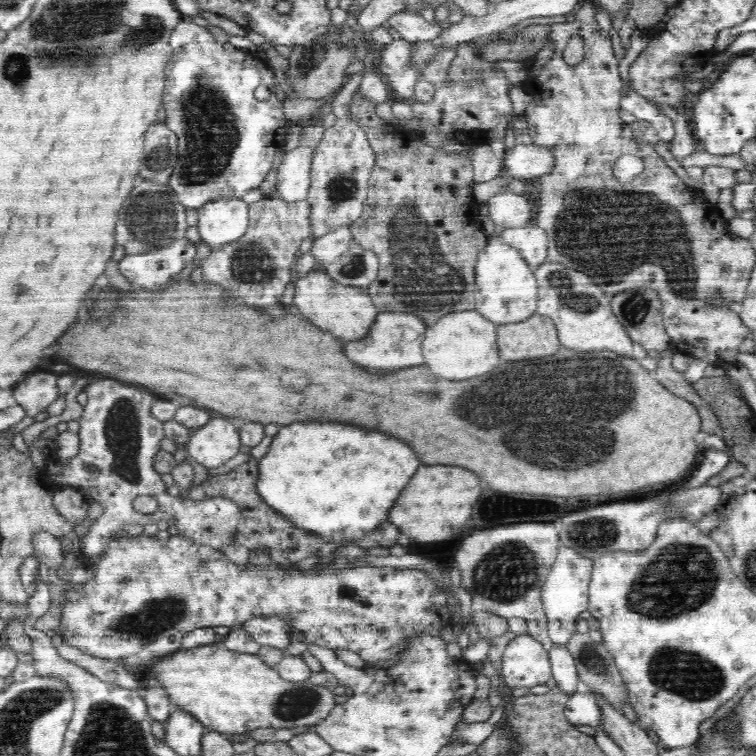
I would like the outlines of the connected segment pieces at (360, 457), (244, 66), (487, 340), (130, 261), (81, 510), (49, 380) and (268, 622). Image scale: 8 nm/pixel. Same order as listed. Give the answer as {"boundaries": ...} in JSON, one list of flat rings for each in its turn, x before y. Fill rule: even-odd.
{"boundaries":[[[296,422,282,426,258,464,260,498,288,521,328,541,345,543,371,533,418,470,416,452,398,438,334,424]],[[183,19,176,25,172,34,170,34,169,43,173,48,173,57,171,58,168,69,165,73,166,80,163,93,164,102,162,102,162,104,164,104,164,110,166,110,166,127,168,127,170,131,174,132,178,138,178,161,176,169,167,184,175,192,175,195,182,206,185,206,186,208,194,208,195,210,199,209,200,206,204,206,207,202,220,197,236,197,242,199,244,194,249,190,259,187,268,176,270,170,272,170,273,161,274,158,276,158,276,152,278,152,278,148,284,142,284,132,290,125,290,123,286,121,286,117,284,117,284,102,279,102,275,92,275,89,277,88,275,83,276,77,274,77,274,73,270,71,270,67,268,67,269,63,266,64,264,60,254,56,254,53,250,56,249,51,238,49,229,42,222,43,216,41,206,27,196,25,188,19],[258,86,267,86,272,89,270,99,266,102,259,102,259,100,254,97,254,90,256,90]],[[476,309,444,315,424,333,422,350,426,364,436,376,448,380,464,380,490,372,494,366,505,362,497,347,497,327]],[[188,238,168,241,165,247,142,254,128,254,120,260,120,272,134,286,158,290,196,258,196,248]],[[63,487,54,493,54,505,74,526,82,523,88,514,88,508,95,500,84,487]],[[38,372,18,382,11,391,17,404,25,410,28,416,39,418,45,408,59,396,57,381,56,374]],[[256,617,240,624,237,628,244,629,249,632,252,639,258,642,261,646,267,645,278,650,285,650,291,642,290,632,294,629,291,628,284,619,280,617]]]}

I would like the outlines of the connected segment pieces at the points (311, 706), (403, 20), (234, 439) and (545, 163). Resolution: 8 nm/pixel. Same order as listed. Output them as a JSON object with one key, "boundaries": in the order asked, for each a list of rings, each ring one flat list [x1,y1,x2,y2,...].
{"boundaries":[[[212,638,202,647,186,651,178,650,176,654,167,654,140,669,149,672,149,679,143,682,144,686,164,685,170,701,176,705,176,710,188,712,207,731,212,730,223,734,244,734,249,730,262,728,280,730,312,727,324,721,337,705,333,690,311,683,309,680,304,682,284,680,275,667,264,664,257,654,234,653,232,650,225,650,220,643,216,643]],[[405,11,390,16,387,26,390,26,396,37,411,43,432,40,442,30,440,26,431,25,420,15,411,18]],[[214,416,192,431,184,448,188,456,207,469,222,466,240,452,240,433,226,416]],[[516,145,505,158,502,168,512,179,534,180,554,168,554,157,547,146]]]}

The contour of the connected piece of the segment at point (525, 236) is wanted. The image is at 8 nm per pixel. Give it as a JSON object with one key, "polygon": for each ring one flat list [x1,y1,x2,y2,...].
{"polygon":[[536,224,505,228,499,231,501,238,520,251,520,256,534,269,547,260,548,238,543,228]]}

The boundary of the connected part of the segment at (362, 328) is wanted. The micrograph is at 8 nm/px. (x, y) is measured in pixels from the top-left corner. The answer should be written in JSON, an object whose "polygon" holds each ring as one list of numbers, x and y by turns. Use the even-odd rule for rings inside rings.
{"polygon":[[323,267,316,271,310,270,306,277,294,280,296,280,294,282,296,308,304,314,308,322,312,322,322,330,328,330,336,338,342,338,342,340,346,338,349,341,360,340,368,334,371,324,380,313,374,306,367,289,338,283,326,273]]}

